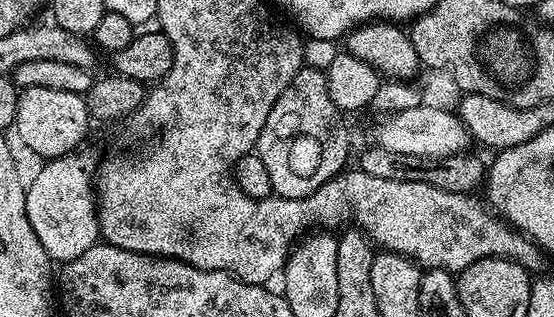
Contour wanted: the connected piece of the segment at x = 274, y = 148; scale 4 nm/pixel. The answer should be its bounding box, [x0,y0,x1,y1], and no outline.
[257,67,348,200]

